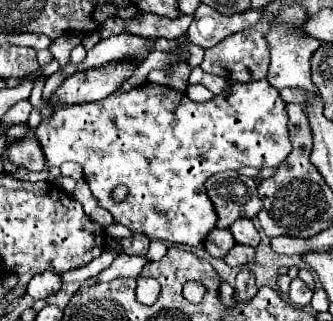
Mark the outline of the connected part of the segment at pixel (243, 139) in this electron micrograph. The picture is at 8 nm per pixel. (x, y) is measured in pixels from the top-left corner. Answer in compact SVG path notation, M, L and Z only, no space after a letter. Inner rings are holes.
M267 79L251 81L247 85L231 83L229 93L217 95L205 103L195 103L181 91L173 91L155 83L145 83L133 87L127 93L113 93L105 97L105 101L73 107L69 105L69 109L55 109L51 119L43 119L37 125L35 137L41 145L47 167L60 167L66 161L79 163L83 167L83 175L89 183L93 197L103 209L113 215L115 223L121 223L131 231L143 233L153 239L181 241L183 245L191 245L197 249L203 249L207 235L215 227L229 229L237 219L253 219L263 209L263 203L257 195L257 183L251 177L239 175L237 171L241 167L275 169L291 153L285 103L281 101L279 91L271 87ZM117 185L125 185L129 191L127 199L121 203L113 201L111 197Z

